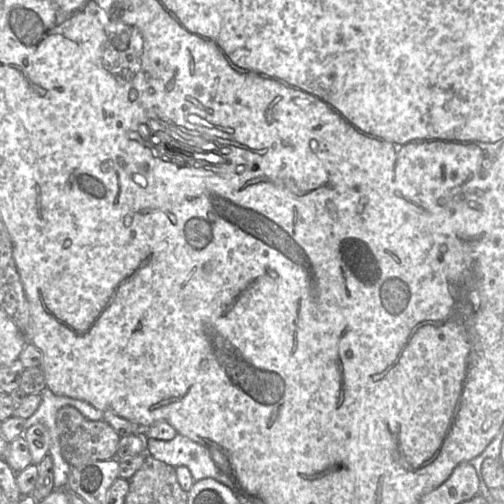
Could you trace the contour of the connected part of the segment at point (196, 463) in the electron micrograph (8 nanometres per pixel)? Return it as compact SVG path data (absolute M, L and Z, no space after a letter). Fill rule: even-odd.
M179 433L169 441L149 438L146 453L174 468L187 467L195 481L211 478L234 488L230 477L212 458L209 448Z

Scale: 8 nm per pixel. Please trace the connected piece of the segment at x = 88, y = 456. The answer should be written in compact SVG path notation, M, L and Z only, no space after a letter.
M66 406L58 411L56 425L62 455L72 467L114 459L121 436L104 420L89 420L76 408Z

